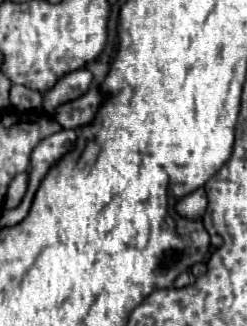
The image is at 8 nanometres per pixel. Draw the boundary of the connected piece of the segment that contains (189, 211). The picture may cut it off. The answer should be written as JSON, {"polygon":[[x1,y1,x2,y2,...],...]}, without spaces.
{"polygon":[[197,189,175,203,175,211,185,219,201,219,207,209,207,197,203,189]]}

